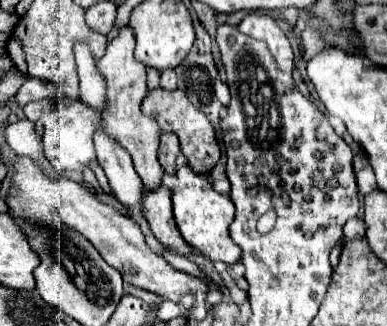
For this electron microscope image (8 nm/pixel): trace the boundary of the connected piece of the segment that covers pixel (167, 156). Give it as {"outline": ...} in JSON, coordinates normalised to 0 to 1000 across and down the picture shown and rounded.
{"outline":[[[419,411],[413,417],[413,460],[408,460],[408,485],[413,503],[424,515],[429,534],[455,534],[460,509],[455,509],[455,479],[465,472],[465,442],[460,423],[444,411]]]}

